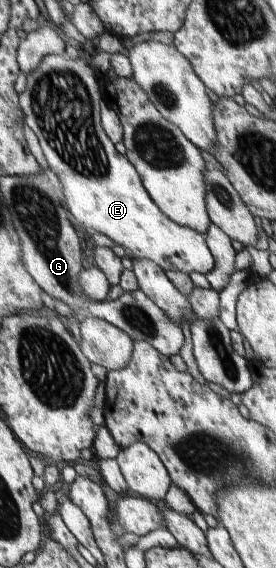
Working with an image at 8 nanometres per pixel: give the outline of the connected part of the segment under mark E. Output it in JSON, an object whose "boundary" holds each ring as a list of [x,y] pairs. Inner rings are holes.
{"boundary":[[[66,54],[64,55],[46,55],[42,62],[29,74],[27,77],[26,89],[21,94],[21,105],[22,110],[25,112],[26,124],[30,126],[32,132],[38,137],[40,146],[44,156],[47,158],[46,166],[49,172],[55,174],[56,177],[61,178],[61,181],[65,184],[65,205],[70,214],[74,215],[74,218],[78,220],[78,224],[82,224],[84,228],[87,228],[89,233],[102,232],[106,234],[108,238],[111,238],[120,244],[129,253],[131,258],[136,259],[148,259],[155,262],[166,271],[180,271],[186,273],[190,272],[200,272],[200,274],[207,275],[215,265],[212,253],[208,248],[205,234],[199,233],[197,230],[192,230],[190,227],[179,225],[174,222],[171,218],[168,218],[158,205],[152,200],[152,197],[148,194],[146,187],[142,184],[140,175],[129,158],[126,155],[118,154],[114,144],[112,144],[112,139],[106,134],[105,130],[102,130],[102,124],[100,124],[100,102],[102,102],[102,88],[98,88],[98,80],[94,76],[94,70],[90,68],[90,64],[85,59],[79,58],[78,60],[72,60]]]}

